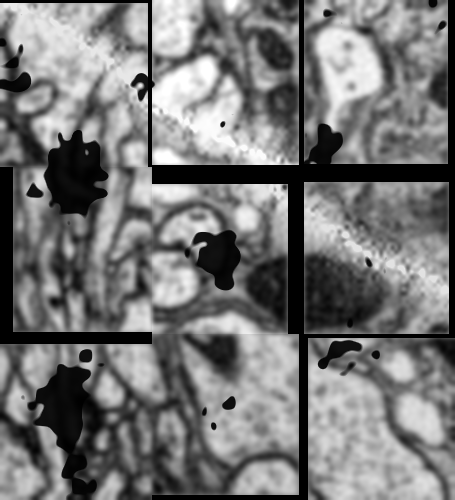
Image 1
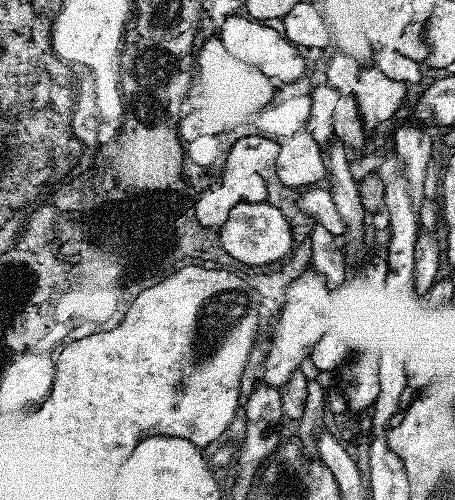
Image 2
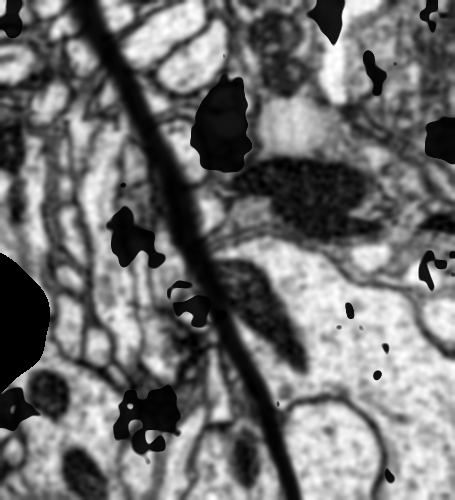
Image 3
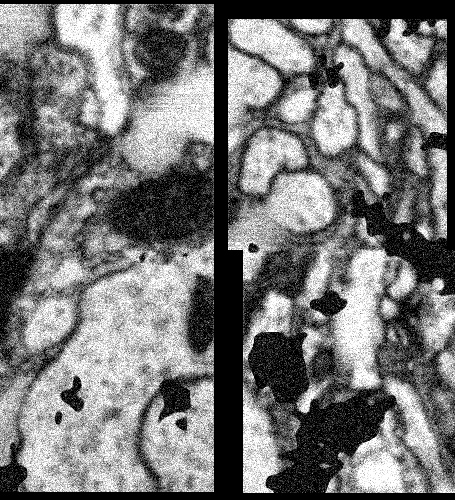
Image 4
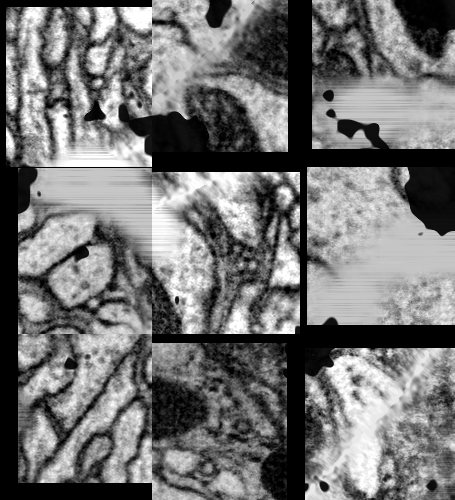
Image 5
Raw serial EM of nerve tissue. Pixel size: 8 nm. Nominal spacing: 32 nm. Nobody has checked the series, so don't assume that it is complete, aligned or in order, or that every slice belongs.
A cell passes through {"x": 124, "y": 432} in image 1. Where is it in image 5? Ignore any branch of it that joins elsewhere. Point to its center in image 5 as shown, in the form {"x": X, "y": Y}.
{"x": 288, "y": 275}

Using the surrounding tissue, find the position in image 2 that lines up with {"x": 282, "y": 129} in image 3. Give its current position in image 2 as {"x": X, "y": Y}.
{"x": 157, "y": 160}

